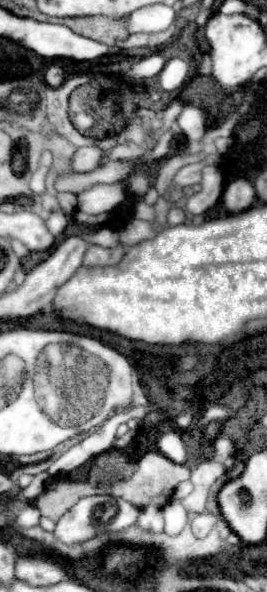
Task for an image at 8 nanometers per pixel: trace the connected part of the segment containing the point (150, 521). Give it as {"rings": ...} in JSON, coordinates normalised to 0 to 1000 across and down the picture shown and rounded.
{"rings":[[[543,858],[528,861],[528,872],[513,878],[513,889],[528,895],[558,895],[558,899],[610,899],[610,872],[603,872],[603,861],[596,858]]]}

